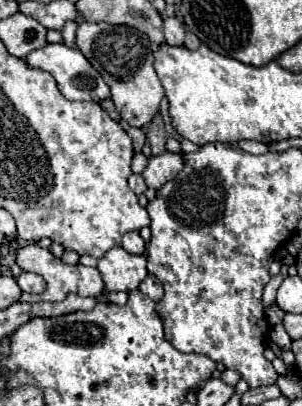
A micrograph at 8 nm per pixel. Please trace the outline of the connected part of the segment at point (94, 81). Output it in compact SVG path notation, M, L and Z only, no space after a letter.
M45 44L43 48L37 48L37 50L29 52L25 56L25 62L27 62L29 68L37 68L37 70L49 72L55 78L59 92L67 100L101 102L101 100L109 98L109 86L101 80L99 72L89 64L89 60L81 54L79 48L71 48L71 46L65 46L65 44Z

